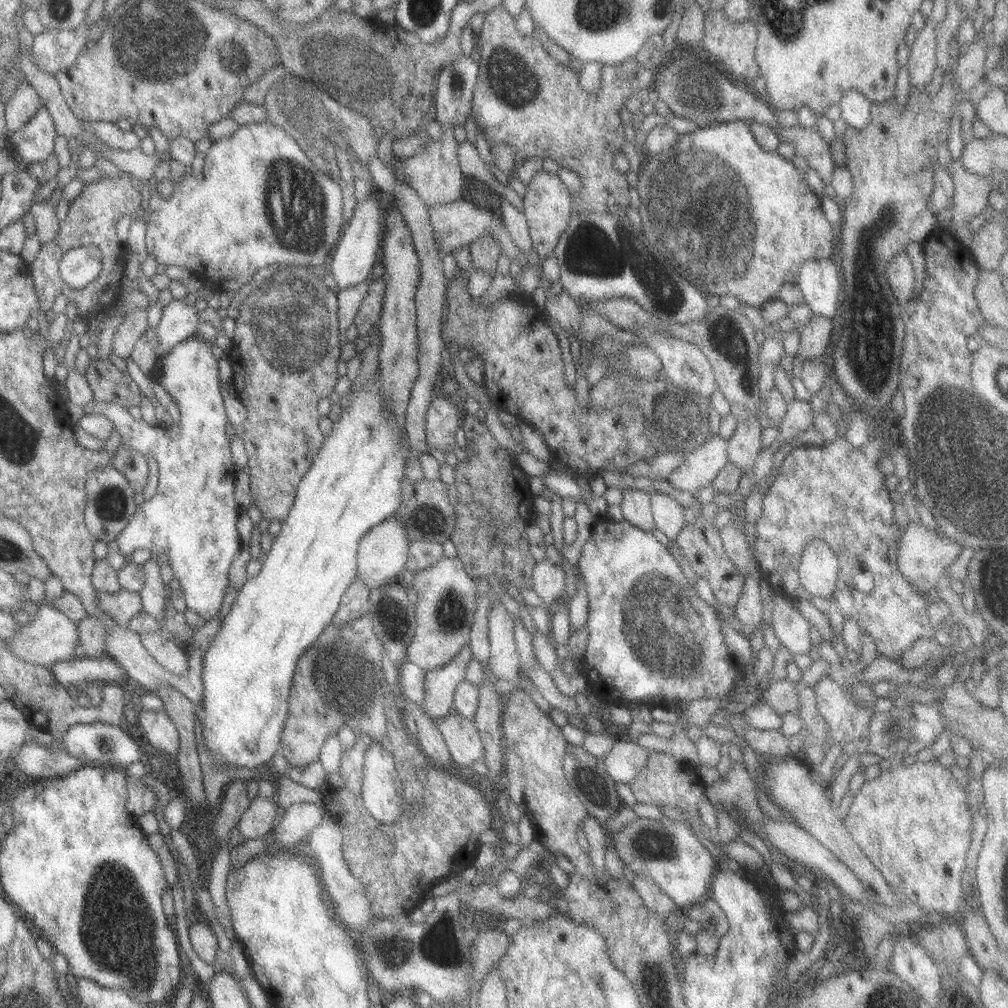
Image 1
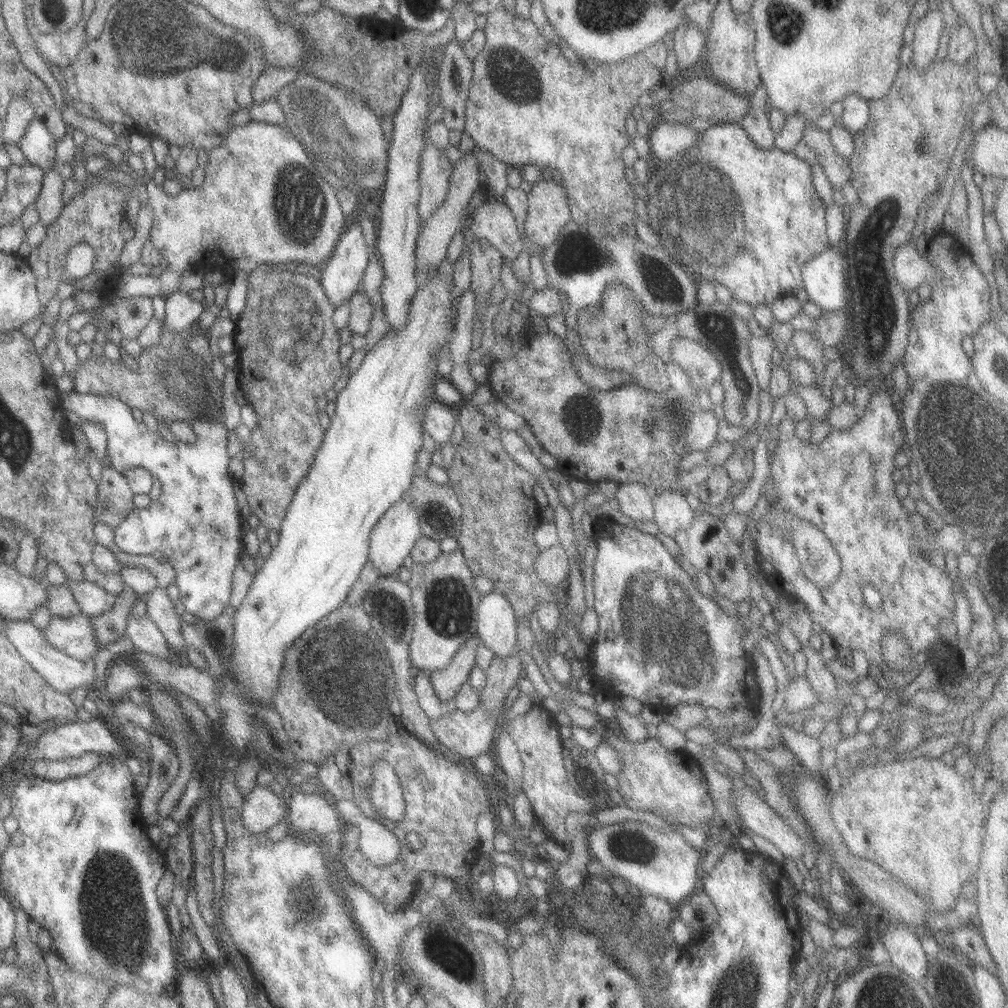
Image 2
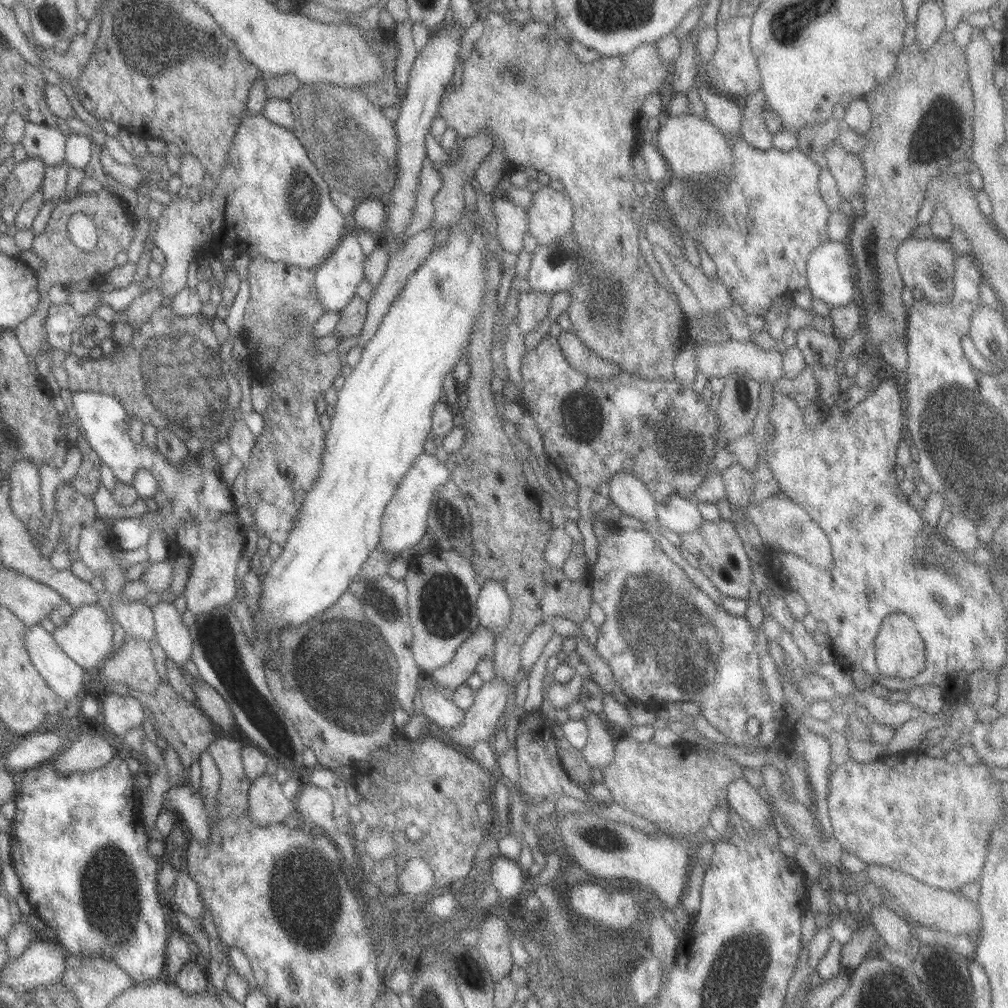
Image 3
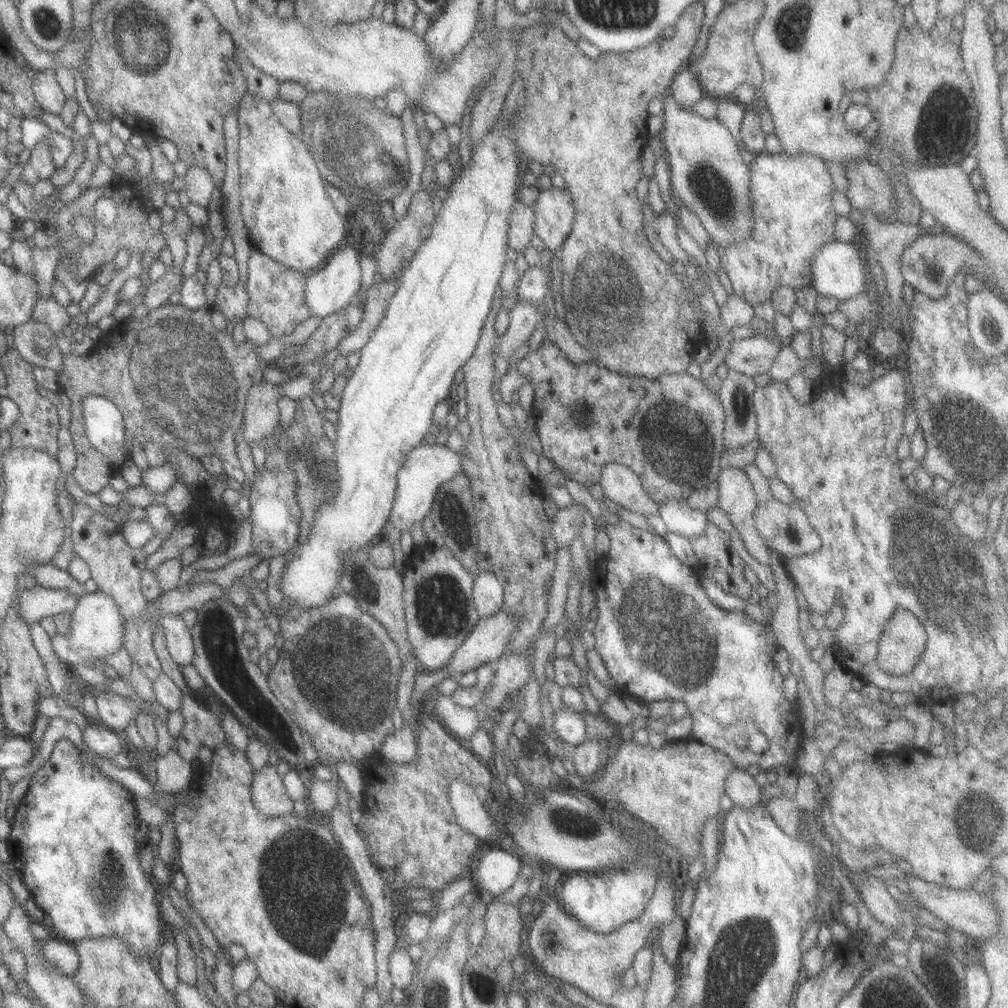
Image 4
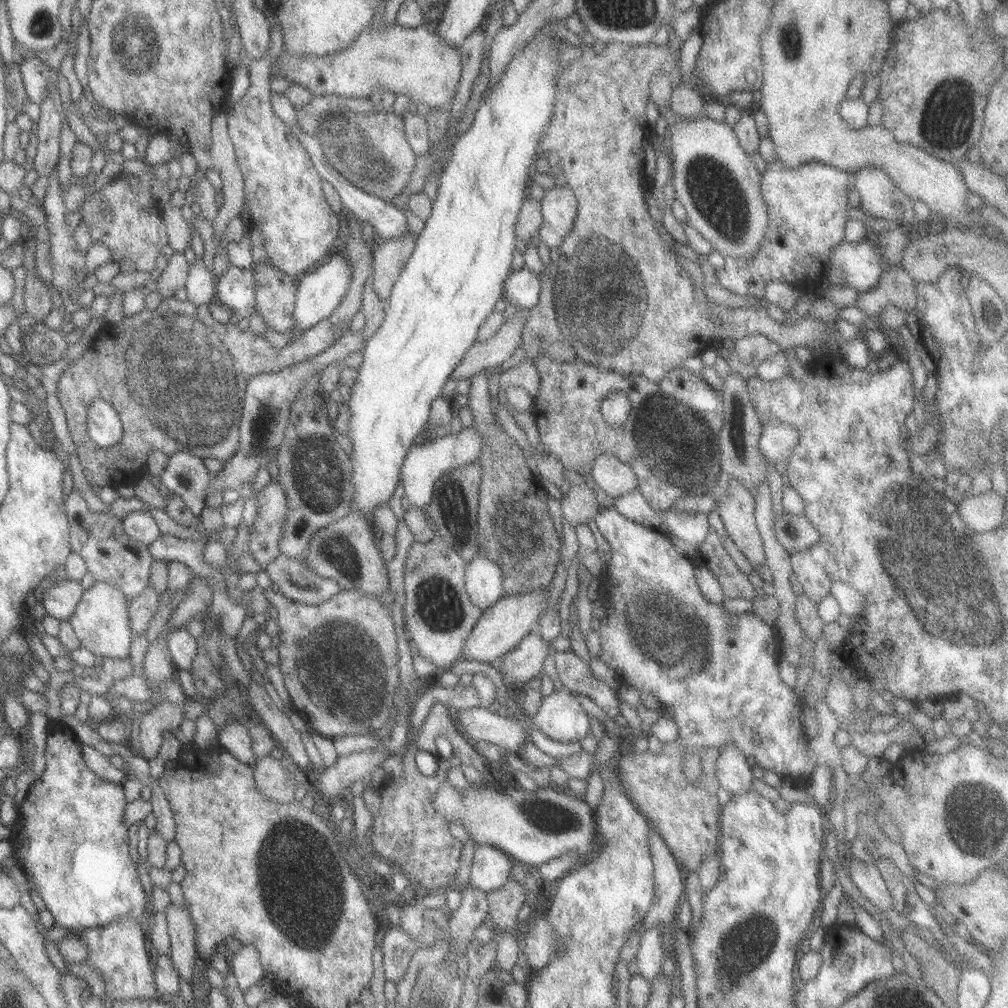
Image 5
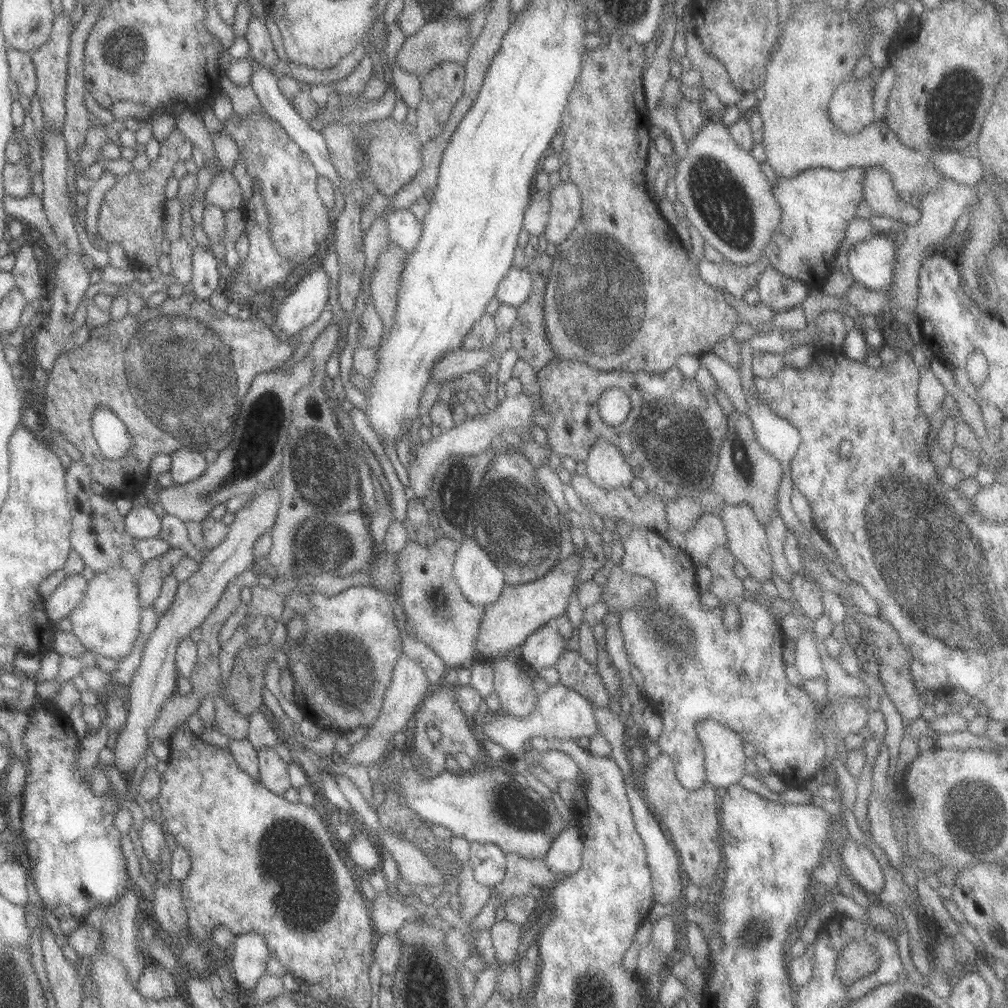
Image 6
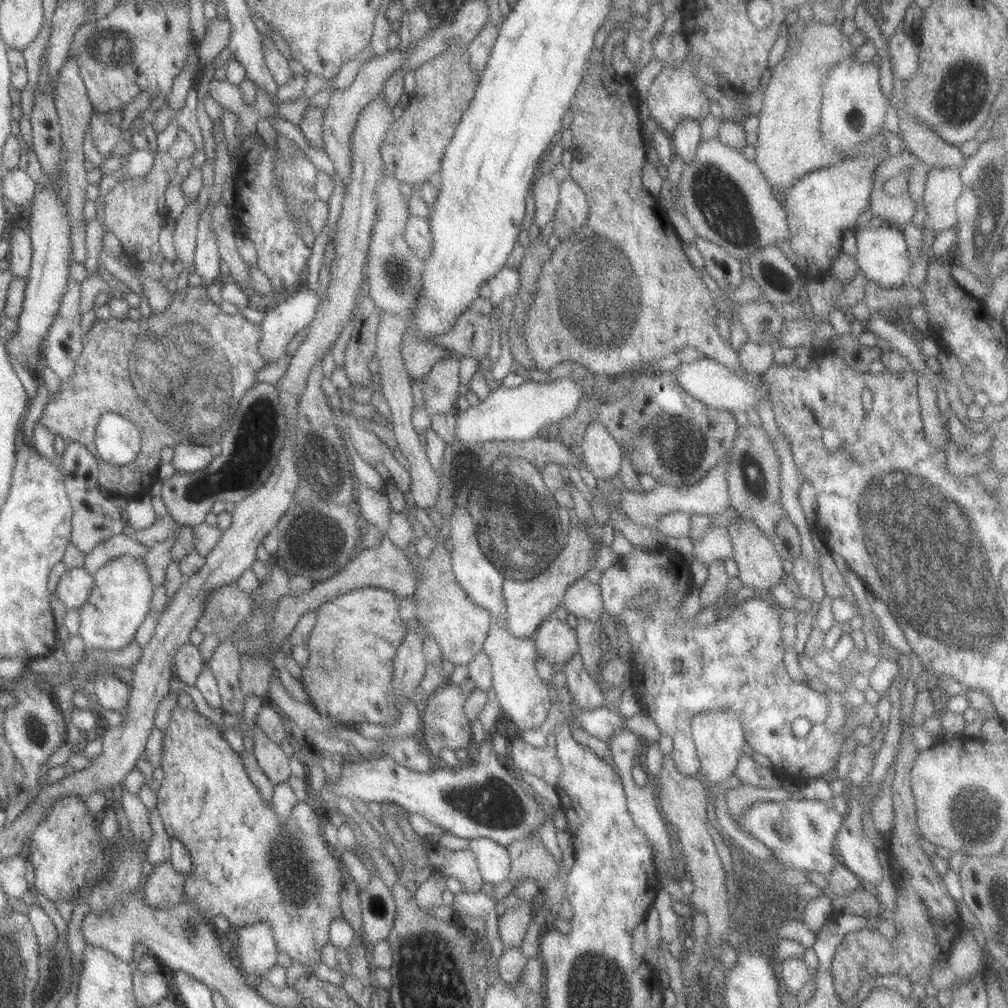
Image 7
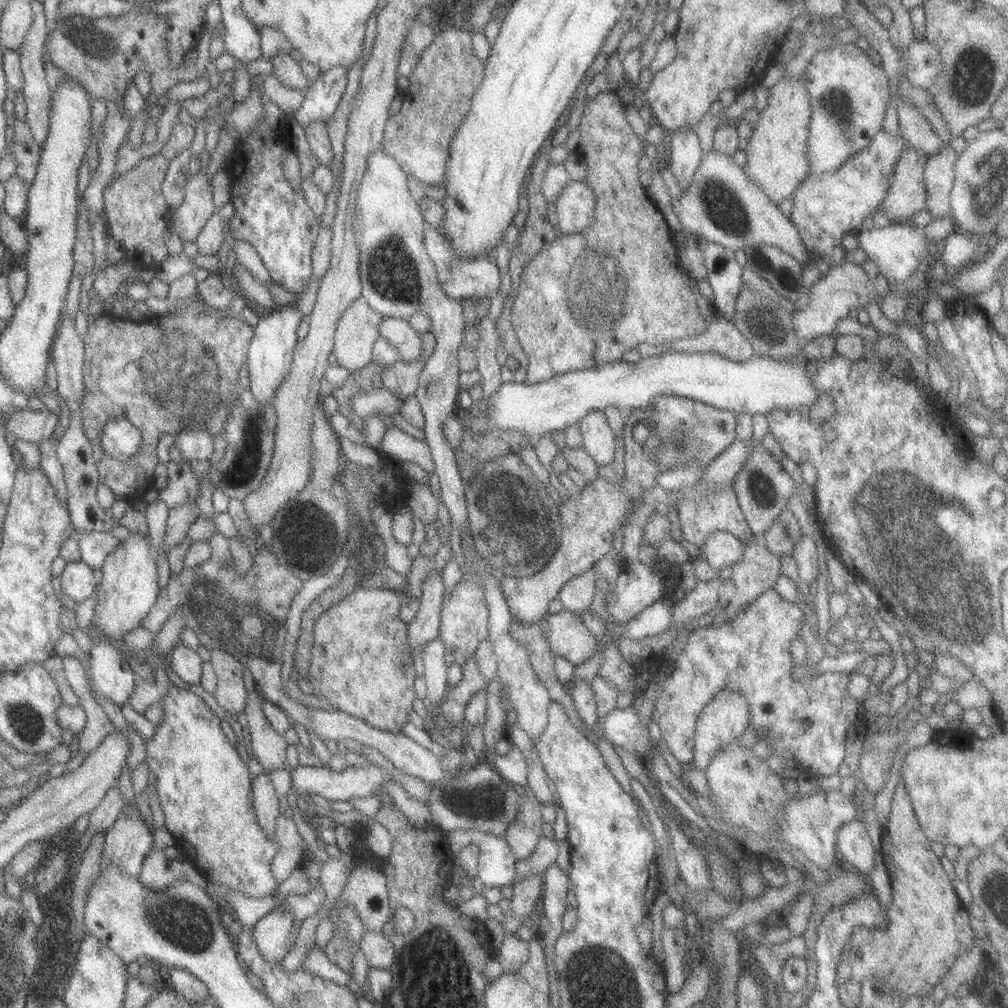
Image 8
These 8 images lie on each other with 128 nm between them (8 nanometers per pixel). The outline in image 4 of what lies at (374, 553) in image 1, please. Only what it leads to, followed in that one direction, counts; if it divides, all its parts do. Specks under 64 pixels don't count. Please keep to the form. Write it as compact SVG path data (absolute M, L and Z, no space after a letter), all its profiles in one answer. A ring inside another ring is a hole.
M426 440L407 452L405 461L396 475L395 494L387 516L390 526L398 532L408 531L413 524L428 516L437 487L461 472L462 454L453 453L441 440Z

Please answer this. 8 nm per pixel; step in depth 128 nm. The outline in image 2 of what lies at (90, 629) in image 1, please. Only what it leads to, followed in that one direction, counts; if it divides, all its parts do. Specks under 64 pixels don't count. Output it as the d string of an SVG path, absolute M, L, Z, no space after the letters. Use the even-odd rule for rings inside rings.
M121 586L111 608L99 616L89 617L95 639L97 639L97 650L105 647L105 644L109 645L123 637L129 610L136 602L137 595L131 591L131 588Z

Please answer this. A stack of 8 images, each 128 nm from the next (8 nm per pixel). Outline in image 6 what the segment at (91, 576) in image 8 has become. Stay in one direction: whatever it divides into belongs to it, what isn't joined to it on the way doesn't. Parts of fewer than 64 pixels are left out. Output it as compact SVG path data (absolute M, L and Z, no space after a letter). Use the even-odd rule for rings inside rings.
M81 574L66 575L59 585L51 591L47 600L43 600L43 609L47 618L58 624L61 618L65 618L75 608L75 605L87 586L87 581Z

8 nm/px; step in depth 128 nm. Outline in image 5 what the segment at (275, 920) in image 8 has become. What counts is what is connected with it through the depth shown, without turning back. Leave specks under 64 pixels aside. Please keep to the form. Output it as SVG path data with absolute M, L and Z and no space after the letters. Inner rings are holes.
M241 944L237 952L228 954L227 965L242 993L264 978L258 953L252 944Z

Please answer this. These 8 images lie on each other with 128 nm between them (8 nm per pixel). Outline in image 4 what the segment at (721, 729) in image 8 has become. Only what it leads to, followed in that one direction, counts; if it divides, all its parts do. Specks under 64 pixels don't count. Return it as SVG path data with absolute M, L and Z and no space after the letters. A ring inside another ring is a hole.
M731 769L724 782L724 794L729 797L733 806L751 809L760 802L760 787L745 769Z

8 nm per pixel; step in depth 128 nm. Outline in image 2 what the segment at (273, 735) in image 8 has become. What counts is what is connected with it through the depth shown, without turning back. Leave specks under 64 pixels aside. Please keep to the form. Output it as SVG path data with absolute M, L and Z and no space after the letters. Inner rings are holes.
M267 784L255 785L243 799L240 821L250 833L264 834L274 824L283 821L286 811L286 794L274 794Z

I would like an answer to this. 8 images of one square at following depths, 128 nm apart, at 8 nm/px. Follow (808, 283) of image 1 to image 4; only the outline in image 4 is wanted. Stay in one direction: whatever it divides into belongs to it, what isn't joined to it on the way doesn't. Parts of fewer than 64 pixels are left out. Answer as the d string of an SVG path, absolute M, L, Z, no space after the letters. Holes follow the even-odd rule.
M833 240L823 244L822 247L815 250L810 271L810 286L818 295L831 297L841 302L866 291L867 271L865 271L865 261L859 255L859 249L855 243Z

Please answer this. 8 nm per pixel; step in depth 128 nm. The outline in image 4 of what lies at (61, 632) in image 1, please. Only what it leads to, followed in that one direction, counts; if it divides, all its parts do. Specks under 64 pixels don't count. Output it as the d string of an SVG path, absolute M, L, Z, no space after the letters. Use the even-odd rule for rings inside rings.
M96 590L85 592L75 602L71 610L69 632L67 635L56 633L49 637L49 644L55 655L64 664L95 665L121 648L122 622L119 609L109 595Z

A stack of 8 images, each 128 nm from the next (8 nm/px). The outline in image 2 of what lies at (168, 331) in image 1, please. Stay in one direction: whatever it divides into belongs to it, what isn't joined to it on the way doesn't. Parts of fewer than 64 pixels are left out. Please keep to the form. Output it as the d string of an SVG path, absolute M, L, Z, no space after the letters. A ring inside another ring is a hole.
M175 291L164 298L164 317L161 319L167 331L183 331L185 327L196 323L201 311L206 308L200 301L191 299L189 295Z

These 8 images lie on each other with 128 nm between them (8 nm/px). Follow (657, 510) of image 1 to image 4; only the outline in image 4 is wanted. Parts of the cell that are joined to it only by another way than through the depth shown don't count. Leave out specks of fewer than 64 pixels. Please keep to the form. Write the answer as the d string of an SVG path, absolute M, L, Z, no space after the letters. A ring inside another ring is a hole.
M669 500L658 505L657 514L665 531L691 539L698 536L709 524L703 511L687 506L686 500Z

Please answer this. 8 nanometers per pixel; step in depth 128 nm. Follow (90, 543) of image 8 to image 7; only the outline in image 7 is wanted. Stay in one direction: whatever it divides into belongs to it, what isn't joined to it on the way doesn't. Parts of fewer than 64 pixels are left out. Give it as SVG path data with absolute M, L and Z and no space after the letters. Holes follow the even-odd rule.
M115 534L102 542L99 542L89 553L84 554L83 569L92 575L99 567L108 560L115 559L118 556L127 555L135 560L142 559L145 556L147 547L127 538L121 534Z

